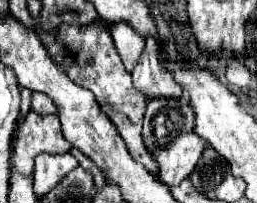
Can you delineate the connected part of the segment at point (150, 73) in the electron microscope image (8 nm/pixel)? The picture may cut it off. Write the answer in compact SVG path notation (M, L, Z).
M153 35L145 37L143 55L135 67L133 85L143 91L147 97L175 97L179 99L183 89L175 79L171 79L171 71L163 71L163 63L159 63L159 39Z

